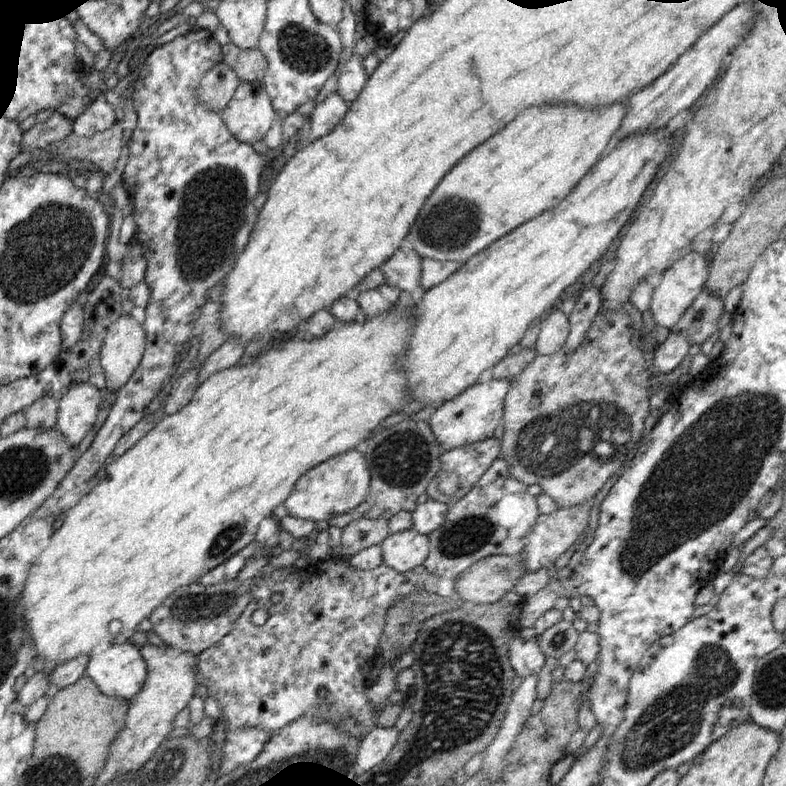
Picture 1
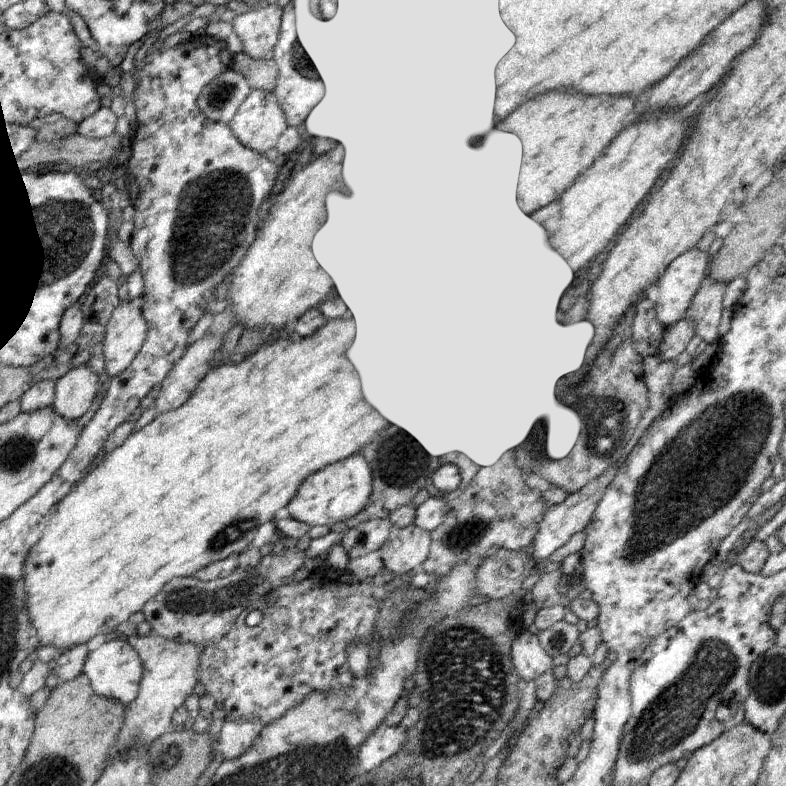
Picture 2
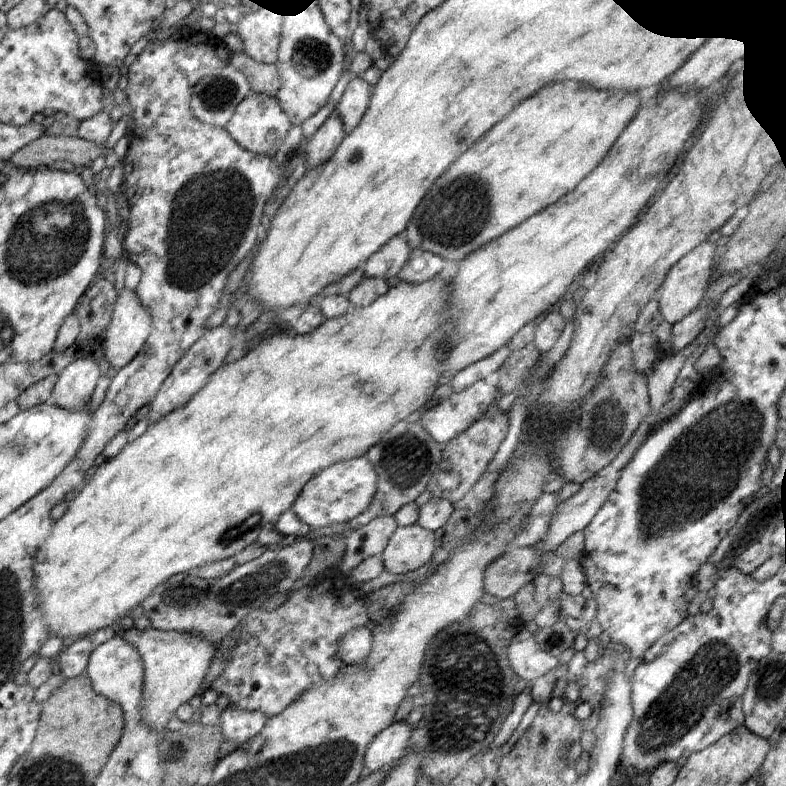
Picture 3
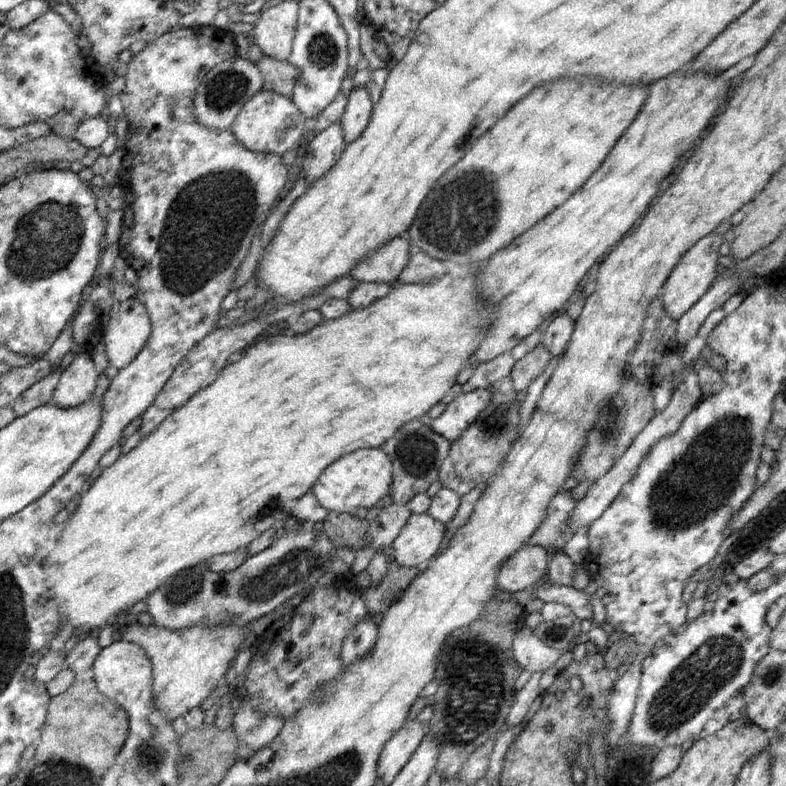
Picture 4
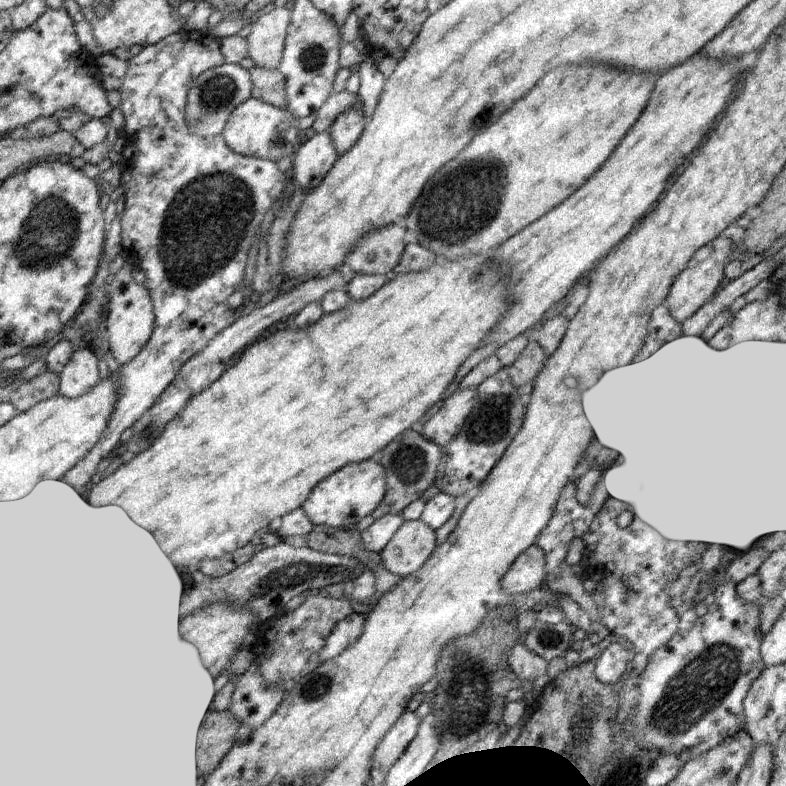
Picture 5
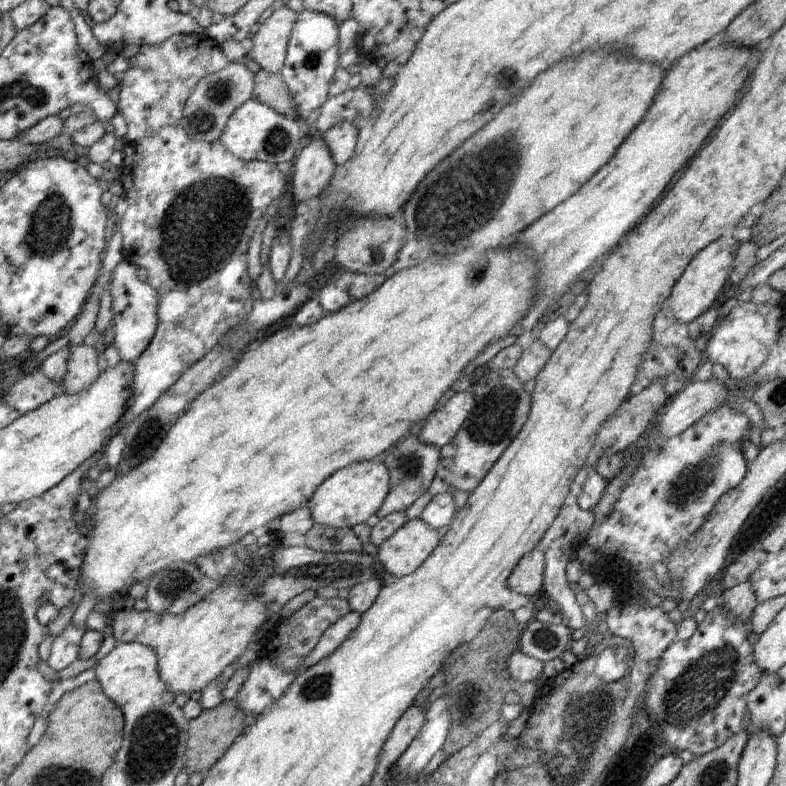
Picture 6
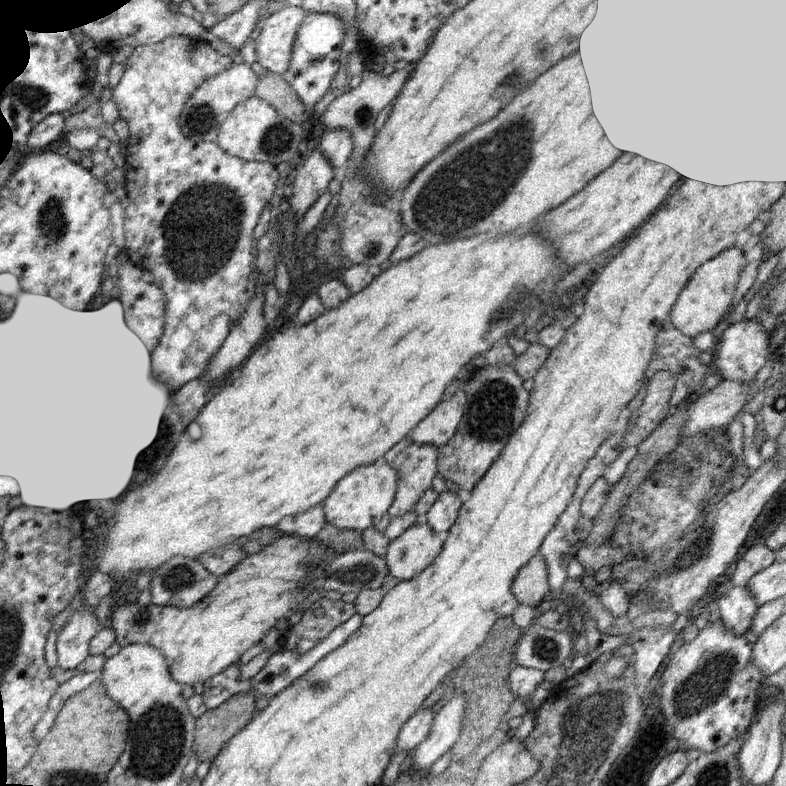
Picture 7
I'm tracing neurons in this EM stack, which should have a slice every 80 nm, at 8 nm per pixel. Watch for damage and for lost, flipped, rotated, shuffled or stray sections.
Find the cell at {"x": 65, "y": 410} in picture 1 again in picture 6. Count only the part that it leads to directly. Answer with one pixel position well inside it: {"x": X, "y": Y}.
{"x": 83, "y": 369}

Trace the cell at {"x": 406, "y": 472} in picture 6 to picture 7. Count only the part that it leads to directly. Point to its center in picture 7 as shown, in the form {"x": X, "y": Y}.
{"x": 416, "y": 469}

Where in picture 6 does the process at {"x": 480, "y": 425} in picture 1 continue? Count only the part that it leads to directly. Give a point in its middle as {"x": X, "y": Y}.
{"x": 442, "y": 430}

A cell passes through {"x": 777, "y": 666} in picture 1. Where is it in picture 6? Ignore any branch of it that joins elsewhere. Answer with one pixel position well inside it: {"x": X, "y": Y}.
{"x": 769, "y": 705}

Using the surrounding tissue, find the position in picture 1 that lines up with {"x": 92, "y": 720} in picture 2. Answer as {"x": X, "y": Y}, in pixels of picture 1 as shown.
{"x": 97, "y": 721}

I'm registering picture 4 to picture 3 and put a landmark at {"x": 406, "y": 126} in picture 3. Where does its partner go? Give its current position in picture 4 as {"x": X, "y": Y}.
{"x": 407, "y": 128}

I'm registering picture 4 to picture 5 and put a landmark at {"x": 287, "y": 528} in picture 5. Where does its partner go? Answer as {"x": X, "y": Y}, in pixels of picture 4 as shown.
{"x": 303, "y": 513}

